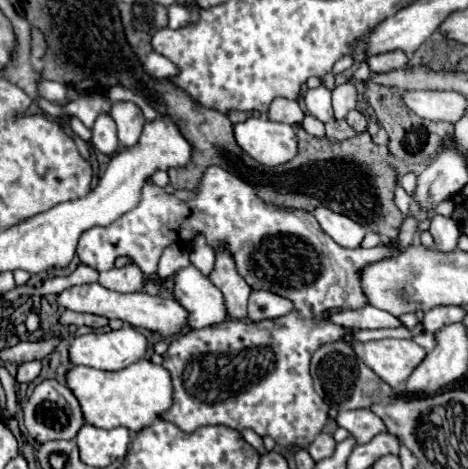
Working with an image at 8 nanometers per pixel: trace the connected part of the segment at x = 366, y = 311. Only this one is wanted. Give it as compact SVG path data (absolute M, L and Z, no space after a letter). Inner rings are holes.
M366 305L356 311L340 311L330 317L334 323L352 329L380 329L380 327L402 327L402 321L384 309Z

